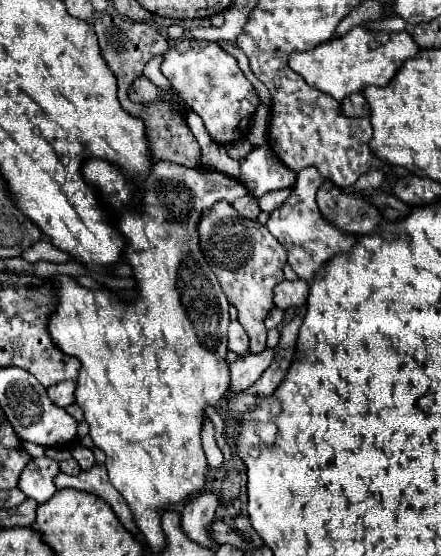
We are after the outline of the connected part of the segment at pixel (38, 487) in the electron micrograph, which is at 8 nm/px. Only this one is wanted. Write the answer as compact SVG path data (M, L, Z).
M49 456L33 458L19 476L19 490L27 498L33 498L37 504L43 504L57 490L53 484L53 478L57 472L60 472L57 460Z

